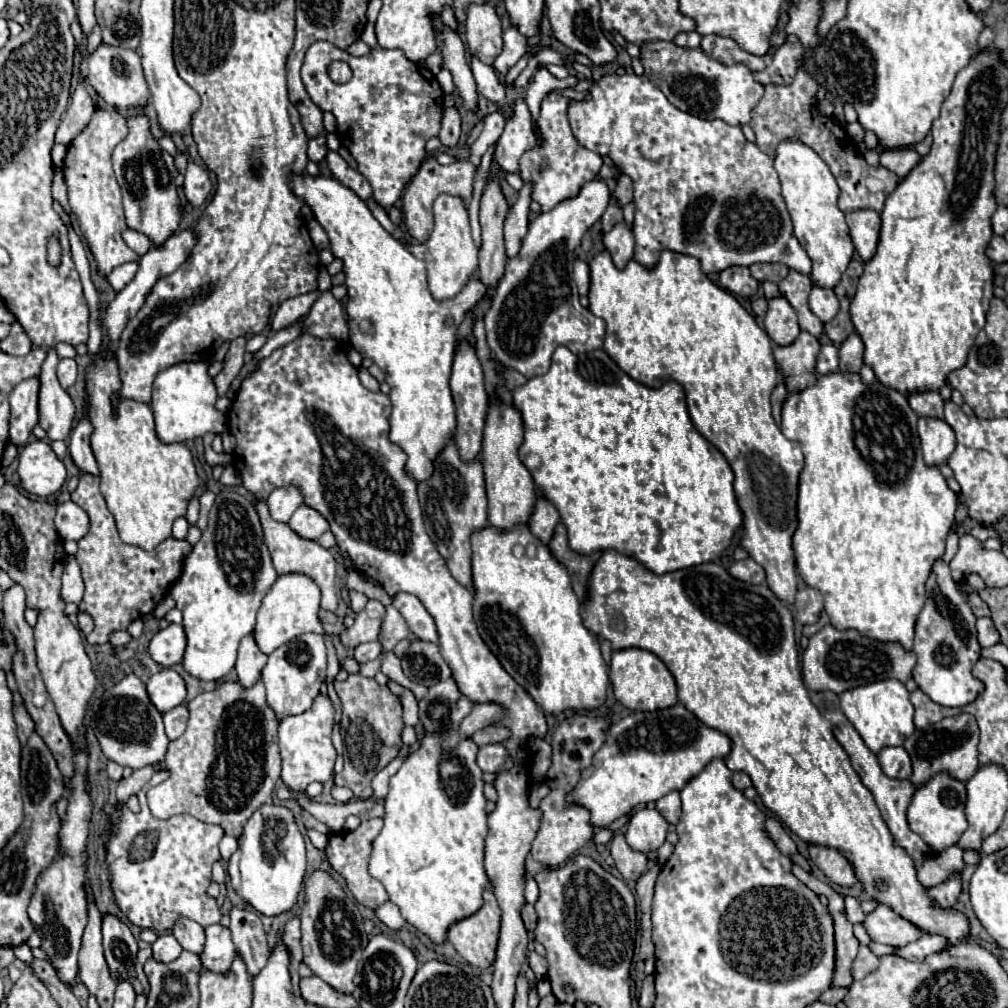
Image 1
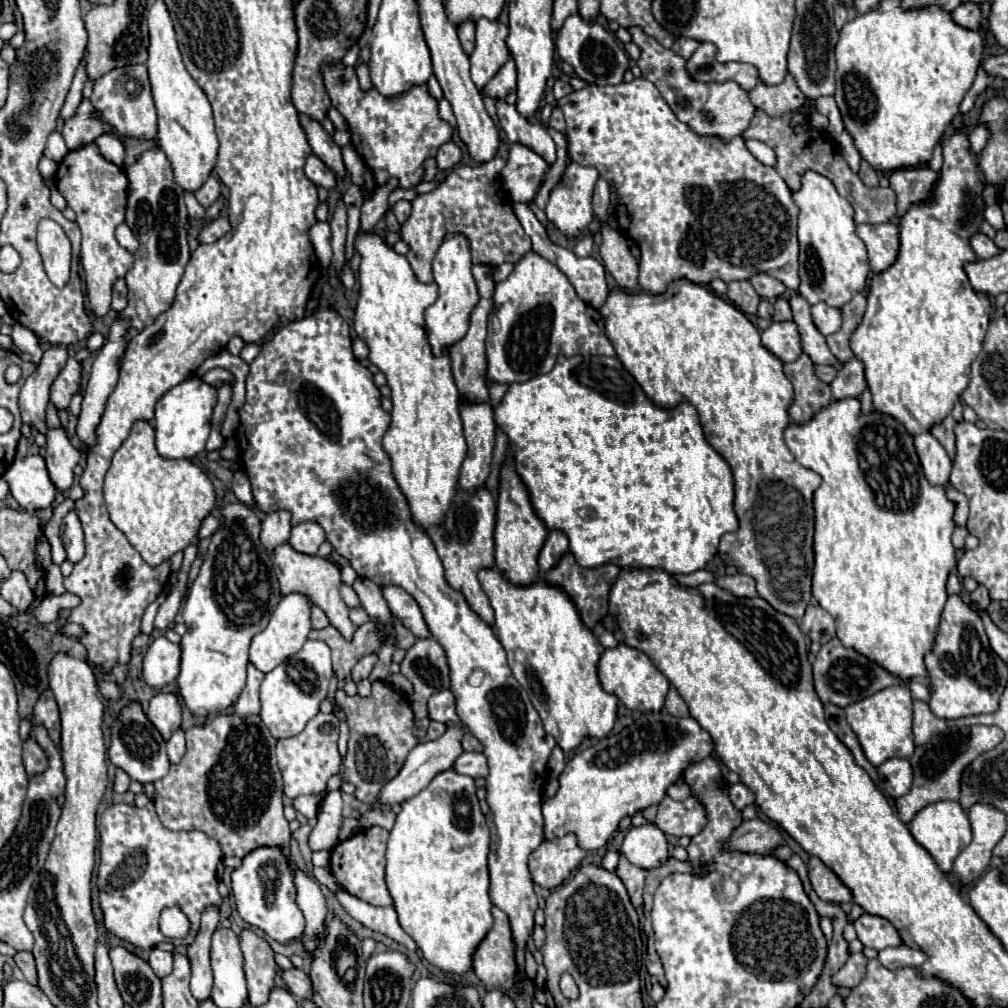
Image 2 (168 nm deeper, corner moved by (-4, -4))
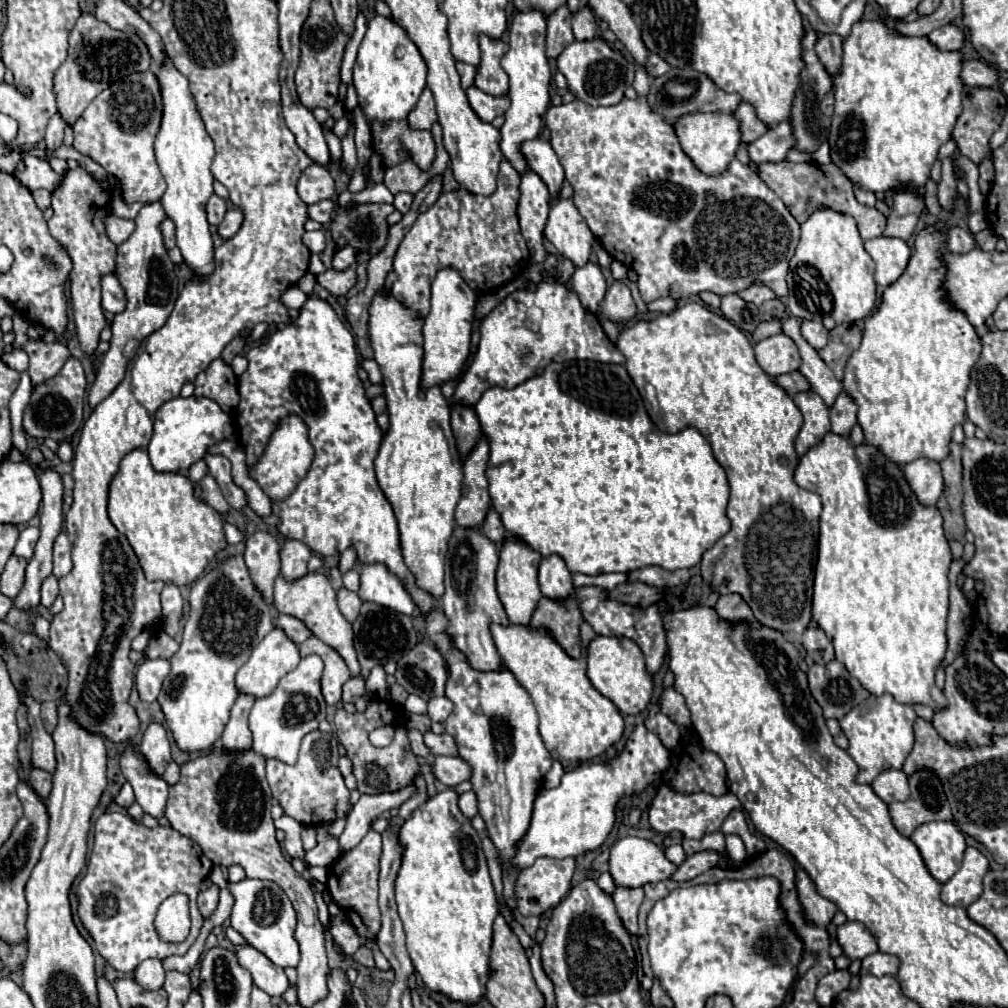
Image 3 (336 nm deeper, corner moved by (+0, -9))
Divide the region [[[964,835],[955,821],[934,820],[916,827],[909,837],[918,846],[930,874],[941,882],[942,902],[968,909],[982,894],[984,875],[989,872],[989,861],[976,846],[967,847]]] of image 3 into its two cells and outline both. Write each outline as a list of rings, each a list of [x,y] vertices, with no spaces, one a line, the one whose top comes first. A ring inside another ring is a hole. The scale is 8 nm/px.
[[[934,820],[916,827],[909,837],[918,846],[930,874],[944,884],[962,865],[967,847],[964,835],[955,821]]]
[[[976,846],[966,847],[962,865],[942,884],[942,902],[968,909],[982,894],[984,875],[989,872],[988,864],[988,859]]]

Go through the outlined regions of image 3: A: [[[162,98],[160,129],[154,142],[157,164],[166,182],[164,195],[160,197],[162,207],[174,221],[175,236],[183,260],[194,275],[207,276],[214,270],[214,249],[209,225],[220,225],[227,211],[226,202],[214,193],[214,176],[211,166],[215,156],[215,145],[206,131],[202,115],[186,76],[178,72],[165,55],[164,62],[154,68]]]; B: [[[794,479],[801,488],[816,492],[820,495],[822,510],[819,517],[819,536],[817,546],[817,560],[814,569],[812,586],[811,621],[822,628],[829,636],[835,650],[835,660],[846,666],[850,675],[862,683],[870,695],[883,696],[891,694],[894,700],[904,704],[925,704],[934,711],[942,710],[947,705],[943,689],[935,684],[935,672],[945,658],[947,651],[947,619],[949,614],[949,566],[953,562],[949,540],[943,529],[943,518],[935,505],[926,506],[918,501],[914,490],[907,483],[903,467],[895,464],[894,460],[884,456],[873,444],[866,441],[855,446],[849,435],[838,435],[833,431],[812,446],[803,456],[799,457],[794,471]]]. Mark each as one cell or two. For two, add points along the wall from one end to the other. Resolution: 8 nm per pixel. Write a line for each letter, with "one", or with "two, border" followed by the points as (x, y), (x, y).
A: two, border (213, 192), (205, 204), (206, 219), (209, 224)
B: one

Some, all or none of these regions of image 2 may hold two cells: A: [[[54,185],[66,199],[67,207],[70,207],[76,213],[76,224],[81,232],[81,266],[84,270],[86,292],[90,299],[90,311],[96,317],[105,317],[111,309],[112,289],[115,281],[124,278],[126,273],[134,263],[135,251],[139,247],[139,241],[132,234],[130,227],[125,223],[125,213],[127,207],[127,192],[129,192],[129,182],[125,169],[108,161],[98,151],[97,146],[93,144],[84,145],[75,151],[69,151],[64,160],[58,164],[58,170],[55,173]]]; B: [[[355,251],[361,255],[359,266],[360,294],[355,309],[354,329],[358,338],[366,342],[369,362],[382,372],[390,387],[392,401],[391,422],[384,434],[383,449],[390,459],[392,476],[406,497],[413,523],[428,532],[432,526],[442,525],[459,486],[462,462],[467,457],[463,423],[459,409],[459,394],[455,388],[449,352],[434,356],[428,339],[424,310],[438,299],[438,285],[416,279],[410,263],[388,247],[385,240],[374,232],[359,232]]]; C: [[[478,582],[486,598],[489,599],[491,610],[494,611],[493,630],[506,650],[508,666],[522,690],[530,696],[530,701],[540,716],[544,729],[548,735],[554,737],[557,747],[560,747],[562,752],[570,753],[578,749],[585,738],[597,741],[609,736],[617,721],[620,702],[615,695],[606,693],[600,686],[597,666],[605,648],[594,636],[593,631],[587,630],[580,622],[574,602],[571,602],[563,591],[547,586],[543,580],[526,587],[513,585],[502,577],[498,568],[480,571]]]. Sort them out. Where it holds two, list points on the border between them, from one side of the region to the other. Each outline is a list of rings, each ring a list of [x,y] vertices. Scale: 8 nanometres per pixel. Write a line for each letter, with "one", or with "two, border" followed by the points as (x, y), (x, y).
A: two, border (124, 222), (121, 222), (114, 229), (115, 239), (132, 253)
B: one
C: one

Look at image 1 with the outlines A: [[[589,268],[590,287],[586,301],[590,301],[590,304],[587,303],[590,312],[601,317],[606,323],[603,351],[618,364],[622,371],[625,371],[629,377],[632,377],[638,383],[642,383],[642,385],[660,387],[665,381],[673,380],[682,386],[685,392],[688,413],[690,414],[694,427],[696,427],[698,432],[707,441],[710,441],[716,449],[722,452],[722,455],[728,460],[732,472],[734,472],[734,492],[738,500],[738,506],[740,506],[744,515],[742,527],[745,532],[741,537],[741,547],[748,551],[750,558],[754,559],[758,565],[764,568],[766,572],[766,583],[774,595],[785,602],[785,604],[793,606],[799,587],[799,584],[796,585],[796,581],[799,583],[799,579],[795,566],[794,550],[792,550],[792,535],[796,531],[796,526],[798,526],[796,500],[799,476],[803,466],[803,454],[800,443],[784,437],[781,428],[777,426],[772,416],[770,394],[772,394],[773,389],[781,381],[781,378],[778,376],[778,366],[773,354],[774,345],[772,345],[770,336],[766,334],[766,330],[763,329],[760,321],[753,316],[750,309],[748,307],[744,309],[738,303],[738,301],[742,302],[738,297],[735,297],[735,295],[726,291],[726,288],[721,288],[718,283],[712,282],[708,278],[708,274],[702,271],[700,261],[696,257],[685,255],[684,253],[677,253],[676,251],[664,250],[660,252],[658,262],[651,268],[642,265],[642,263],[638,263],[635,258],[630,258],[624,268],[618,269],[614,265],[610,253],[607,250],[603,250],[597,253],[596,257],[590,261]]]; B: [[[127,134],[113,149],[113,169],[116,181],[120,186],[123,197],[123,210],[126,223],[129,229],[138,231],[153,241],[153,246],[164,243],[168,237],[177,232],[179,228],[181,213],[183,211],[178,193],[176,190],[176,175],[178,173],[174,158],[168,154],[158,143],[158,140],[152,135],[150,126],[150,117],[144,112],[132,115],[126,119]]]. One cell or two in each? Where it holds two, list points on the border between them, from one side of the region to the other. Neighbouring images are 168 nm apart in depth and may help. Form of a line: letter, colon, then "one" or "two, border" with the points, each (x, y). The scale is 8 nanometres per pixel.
A: one
B: one

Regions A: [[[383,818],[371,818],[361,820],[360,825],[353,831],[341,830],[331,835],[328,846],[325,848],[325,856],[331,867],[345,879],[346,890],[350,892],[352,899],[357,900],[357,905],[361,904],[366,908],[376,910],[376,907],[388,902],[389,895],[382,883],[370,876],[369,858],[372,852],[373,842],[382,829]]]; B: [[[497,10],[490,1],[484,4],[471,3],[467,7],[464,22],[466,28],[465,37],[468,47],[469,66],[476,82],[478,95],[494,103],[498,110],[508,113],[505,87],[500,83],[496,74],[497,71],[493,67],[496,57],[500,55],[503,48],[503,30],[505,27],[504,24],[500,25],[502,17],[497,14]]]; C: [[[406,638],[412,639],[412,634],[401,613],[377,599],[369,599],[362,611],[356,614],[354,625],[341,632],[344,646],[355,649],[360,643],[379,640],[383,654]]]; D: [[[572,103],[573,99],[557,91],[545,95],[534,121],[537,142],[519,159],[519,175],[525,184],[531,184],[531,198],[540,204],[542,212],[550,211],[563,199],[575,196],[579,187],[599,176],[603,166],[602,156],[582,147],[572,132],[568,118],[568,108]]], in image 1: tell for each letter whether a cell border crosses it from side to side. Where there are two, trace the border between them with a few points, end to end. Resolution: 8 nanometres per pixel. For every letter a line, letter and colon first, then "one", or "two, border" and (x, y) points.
A: one
B: two, border (468, 54), (475, 54), (483, 62), (492, 66)
C: two, border (385, 606), (381, 630), (378, 636), (379, 639)
D: one

